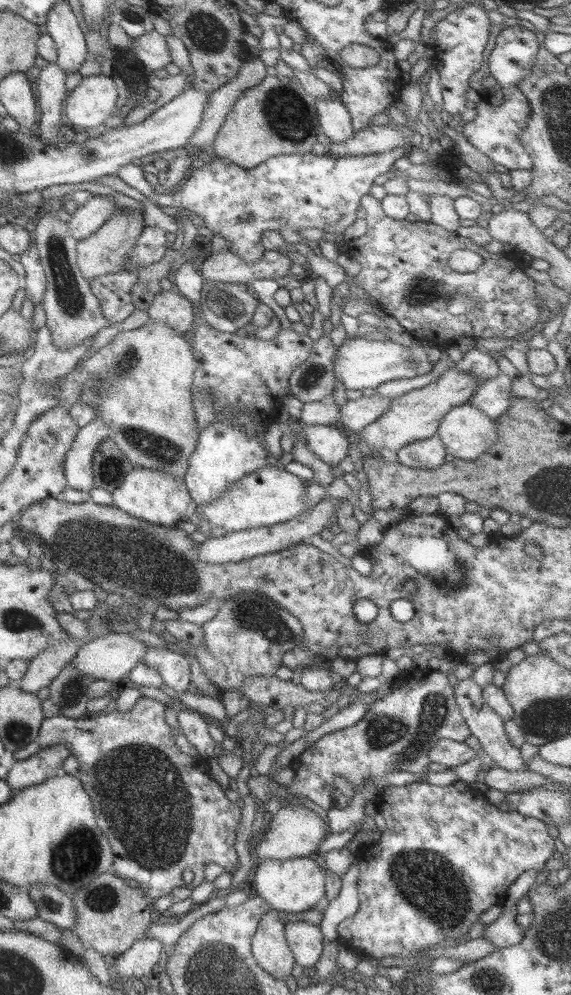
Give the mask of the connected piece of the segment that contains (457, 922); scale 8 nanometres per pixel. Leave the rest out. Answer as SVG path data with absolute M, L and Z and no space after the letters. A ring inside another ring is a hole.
M411 782L405 786L385 788L381 794L378 794L373 800L385 821L385 829L381 831L381 837L377 843L369 843L359 846L354 853L354 860L357 862L357 910L342 920L336 928L336 935L339 940L345 942L353 948L363 950L365 954L369 954L370 958L380 959L383 956L393 956L393 958L403 958L413 956L417 959L424 956L424 948L427 946L435 946L438 942L453 942L456 938L463 936L475 922L479 916L491 908L500 904L505 896L507 888L518 879L518 876L525 871L540 872L544 869L544 865L552 857L554 842L553 838L547 833L545 823L536 818L521 816L513 811L501 811L496 805L492 805L485 801L483 805L481 800L477 800L469 791L459 791L452 785L449 786L431 786L427 783ZM415 852L431 852L433 856L415 856Z

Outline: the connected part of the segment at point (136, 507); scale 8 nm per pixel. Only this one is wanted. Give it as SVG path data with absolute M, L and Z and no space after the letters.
M132 468L110 492L112 506L123 510L127 515L151 525L175 527L177 522L191 520L195 515L196 504L187 492L183 481L159 470Z

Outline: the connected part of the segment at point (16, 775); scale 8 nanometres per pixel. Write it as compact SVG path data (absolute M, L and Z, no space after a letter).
M65 745L46 747L27 759L15 761L7 772L5 783L13 792L39 785L46 779L58 775L63 760L69 756L69 749Z

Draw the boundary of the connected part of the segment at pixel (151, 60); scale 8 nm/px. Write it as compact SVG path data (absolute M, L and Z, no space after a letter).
M155 31L131 39L131 50L144 68L149 70L165 68L171 62L165 38Z

